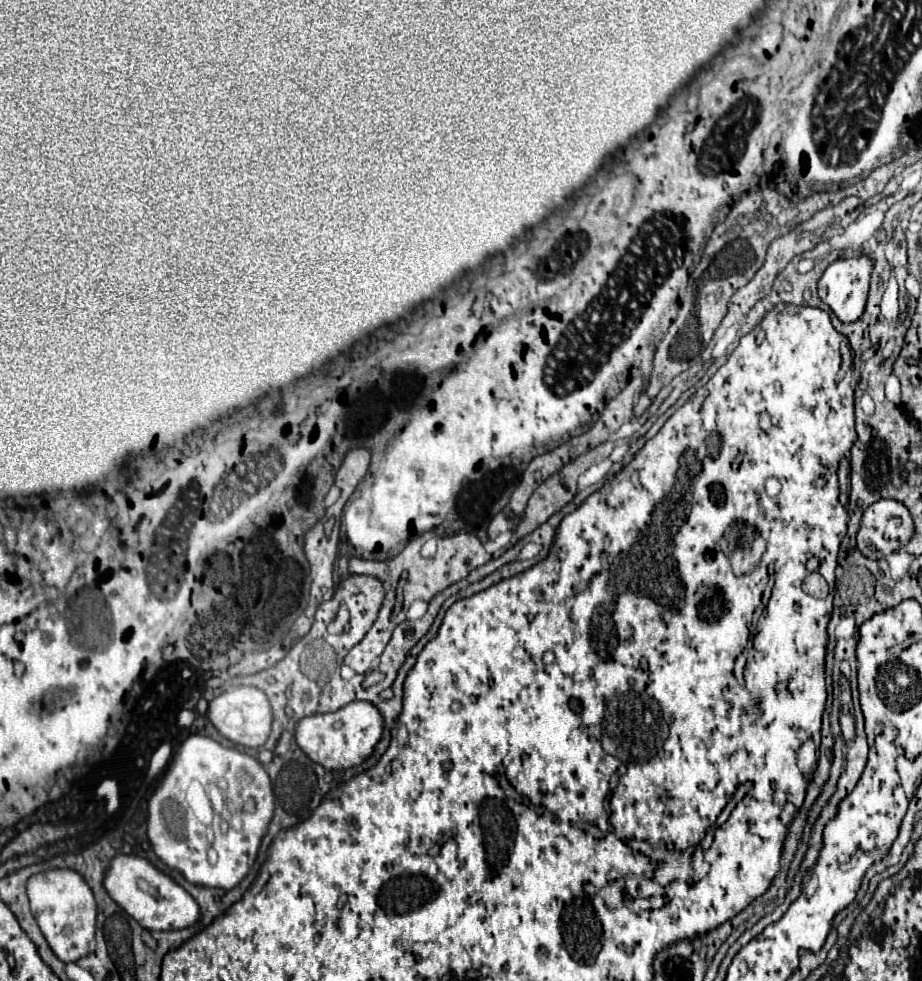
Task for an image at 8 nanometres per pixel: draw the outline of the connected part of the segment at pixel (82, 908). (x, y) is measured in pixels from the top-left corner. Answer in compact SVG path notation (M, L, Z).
M55 869L33 875L27 881L27 895L31 903L31 913L47 939L53 953L63 963L75 963L89 953L89 943L95 939L95 917L97 905L91 889L83 877L73 869Z

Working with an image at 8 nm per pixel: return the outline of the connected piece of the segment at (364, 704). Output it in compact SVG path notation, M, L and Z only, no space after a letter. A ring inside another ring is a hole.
M353 701L335 713L305 717L297 723L295 739L307 757L325 769L351 769L371 757L383 737L383 715L369 701Z

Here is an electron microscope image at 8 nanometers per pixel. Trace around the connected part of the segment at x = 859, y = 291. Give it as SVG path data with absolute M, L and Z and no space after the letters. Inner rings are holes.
M863 255L857 259L839 259L833 265L825 269L817 283L817 295L823 303L831 307L831 311L837 315L841 323L851 323L857 321L865 309L867 301L867 289L869 289L869 277L871 277L873 263Z

